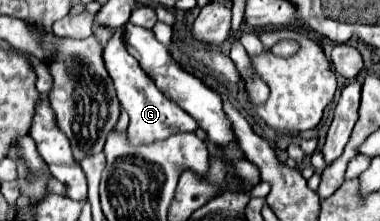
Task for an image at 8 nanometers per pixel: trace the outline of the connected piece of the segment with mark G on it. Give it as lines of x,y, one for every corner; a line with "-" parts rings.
122,29
114,31
114,37
110,43
104,47
104,65
106,71
114,83
116,95
120,99
120,105
128,111
130,115
130,125
128,125
128,135
132,143
152,143
158,139
166,139
172,133
178,131
196,131
198,125
194,119
190,119
188,113
184,113
176,103
166,99
158,87
148,79
148,75
142,71
140,63
126,51
124,39
122,39

